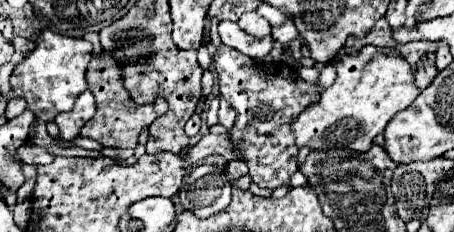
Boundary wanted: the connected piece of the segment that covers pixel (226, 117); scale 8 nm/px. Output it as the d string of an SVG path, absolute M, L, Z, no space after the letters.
M221 98L221 106L219 106L219 124L225 128L231 128L235 122L235 112L233 108L229 108L229 102Z

